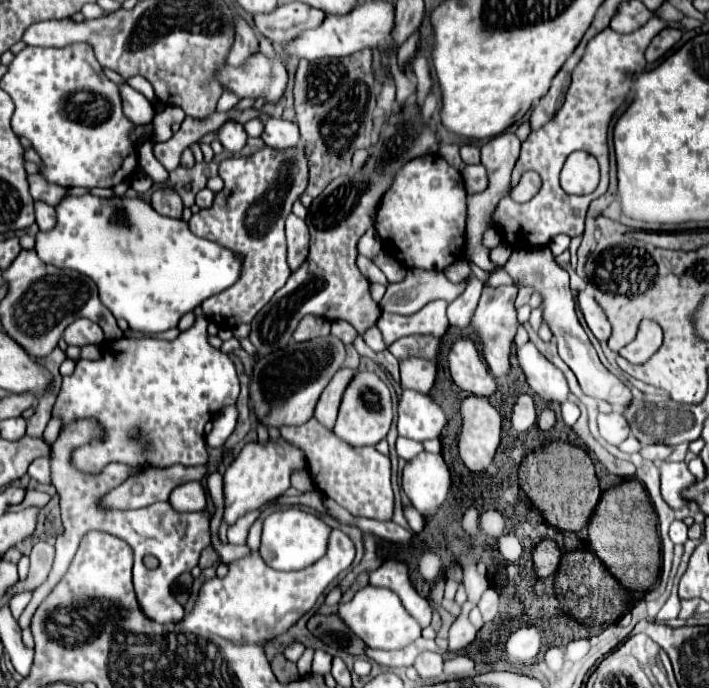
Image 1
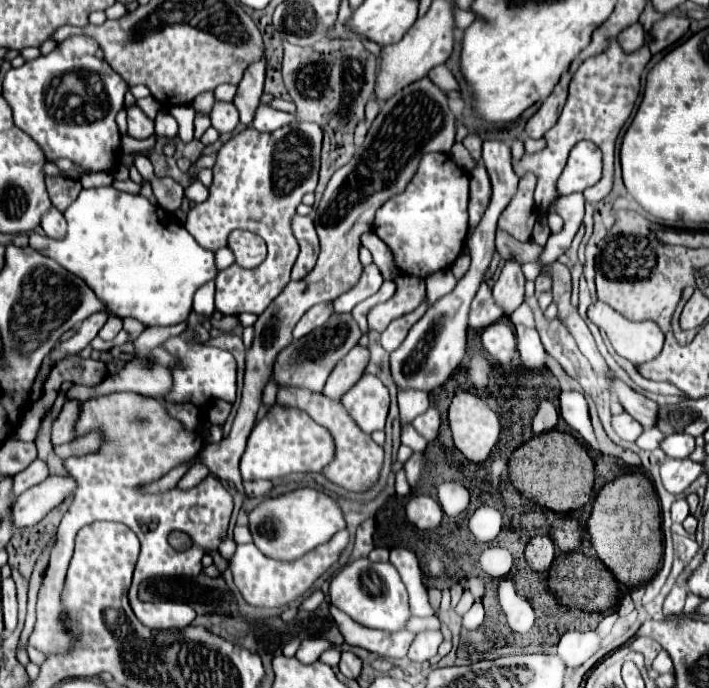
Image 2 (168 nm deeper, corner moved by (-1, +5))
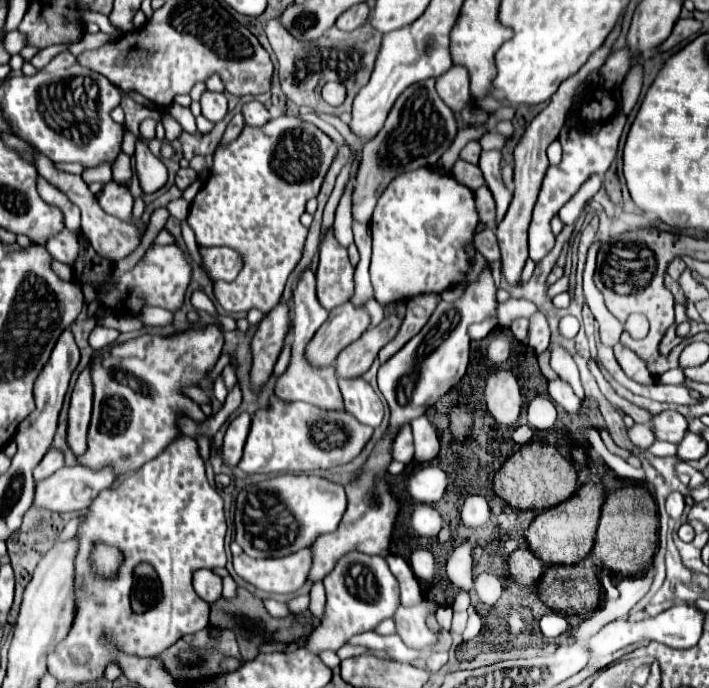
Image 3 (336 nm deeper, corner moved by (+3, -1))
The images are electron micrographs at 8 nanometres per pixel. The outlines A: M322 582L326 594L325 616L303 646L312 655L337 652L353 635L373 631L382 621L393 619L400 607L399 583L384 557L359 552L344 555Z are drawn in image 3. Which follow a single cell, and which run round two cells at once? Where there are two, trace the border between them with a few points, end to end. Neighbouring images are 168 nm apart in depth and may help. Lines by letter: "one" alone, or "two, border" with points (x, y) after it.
A: one

